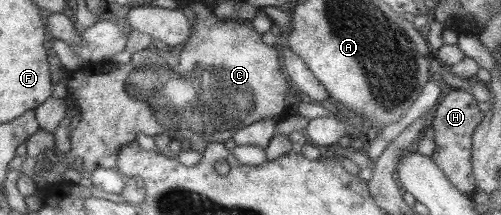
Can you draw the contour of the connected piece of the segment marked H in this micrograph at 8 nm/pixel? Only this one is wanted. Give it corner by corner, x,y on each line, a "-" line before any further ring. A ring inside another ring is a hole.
448,89
442,101
434,107
434,120
430,126
434,131
434,150
430,159
440,167
446,179
470,199
475,199
477,191
471,167
471,137
476,126
483,120
483,112
478,109
476,102
464,90

